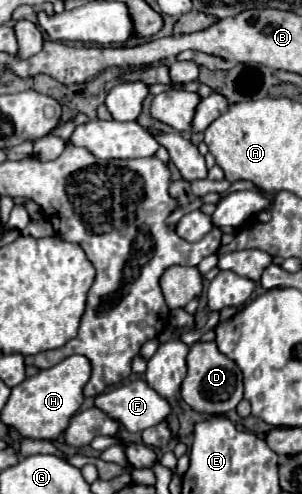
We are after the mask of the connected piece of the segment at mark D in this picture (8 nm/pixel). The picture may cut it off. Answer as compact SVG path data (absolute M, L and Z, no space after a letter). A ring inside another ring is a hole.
M196 341L190 347L188 353L188 375L182 383L182 399L196 411L206 415L216 413L228 413L230 409L236 409L236 405L242 401L242 373L238 365L228 359L224 353L218 351L216 343L202 343Z

